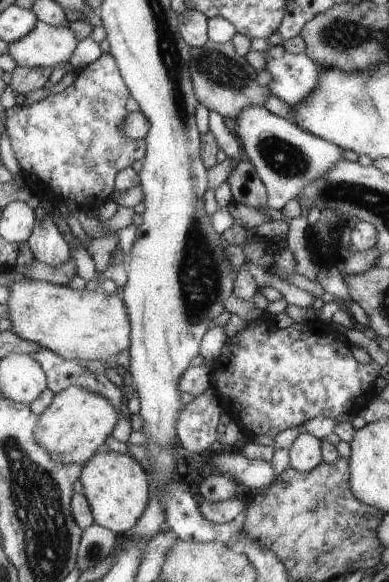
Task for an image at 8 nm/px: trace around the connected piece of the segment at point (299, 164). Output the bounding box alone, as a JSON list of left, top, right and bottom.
[235,107,343,213]

